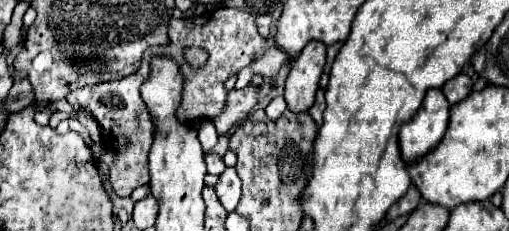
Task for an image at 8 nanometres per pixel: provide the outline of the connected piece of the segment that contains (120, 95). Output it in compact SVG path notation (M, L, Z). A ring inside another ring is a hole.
M147 49L143 53L141 59L141 67L137 69L137 73L123 77L123 79L115 79L115 81L107 81L107 83L99 83L93 87L81 87L75 89L67 95L69 103L81 103L85 109L91 111L91 115L95 117L95 121L101 125L103 133L115 137L119 143L125 145L125 153L115 153L117 159L111 167L109 173L109 183L113 187L113 191L117 193L117 197L129 197L133 189L147 185L149 183L149 169L147 169L147 155L151 149L151 141L155 135L155 125L147 113L147 107L143 105L143 99L139 97L139 85L147 79L149 73L149 57L151 57L151 49Z

